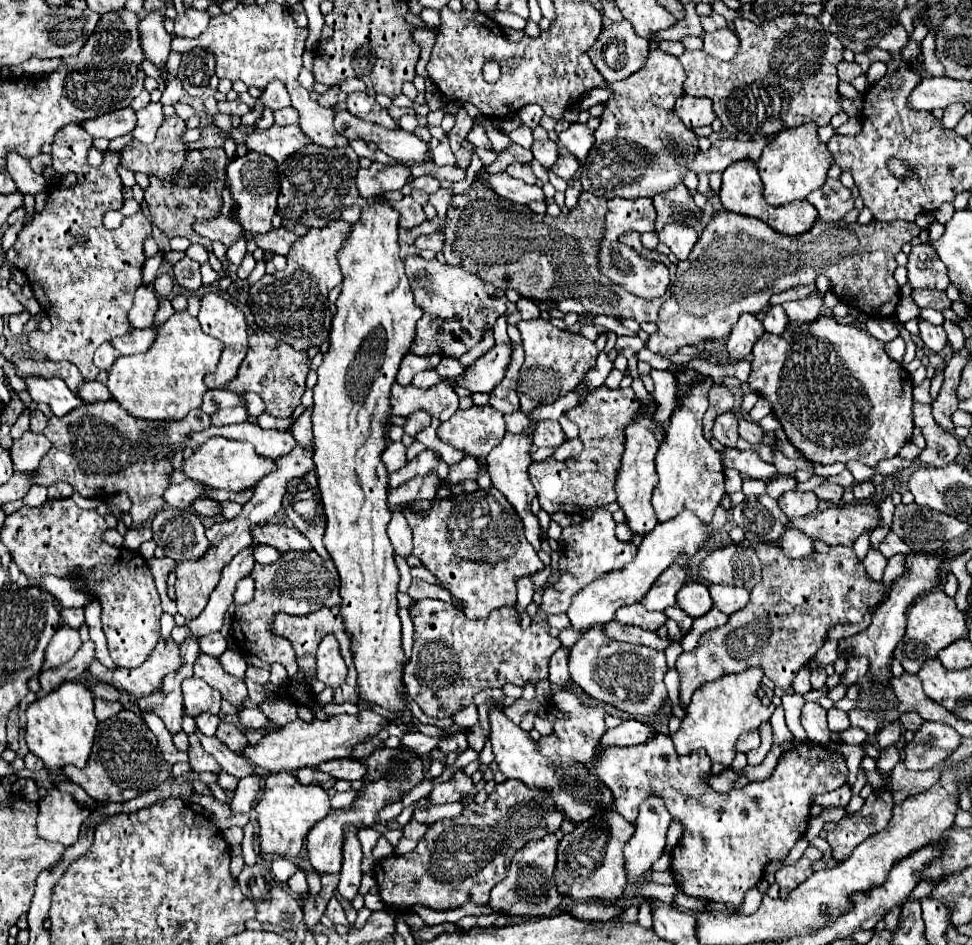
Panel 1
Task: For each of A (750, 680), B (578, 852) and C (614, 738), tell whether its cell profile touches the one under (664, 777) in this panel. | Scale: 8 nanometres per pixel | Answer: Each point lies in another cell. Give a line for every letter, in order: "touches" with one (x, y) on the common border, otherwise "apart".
A: touches (691, 750)
B: touches (624, 818)
C: touches (630, 745)

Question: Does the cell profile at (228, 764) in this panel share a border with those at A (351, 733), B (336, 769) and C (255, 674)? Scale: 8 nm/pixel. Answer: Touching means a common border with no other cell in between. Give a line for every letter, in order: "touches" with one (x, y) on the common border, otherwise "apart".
A: touches (245, 758)
B: apart
C: apart

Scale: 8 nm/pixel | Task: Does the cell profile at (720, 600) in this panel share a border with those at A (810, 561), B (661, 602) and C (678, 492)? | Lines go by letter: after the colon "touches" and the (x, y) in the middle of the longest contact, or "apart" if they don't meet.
A: touches (742, 607)
B: apart
C: apart

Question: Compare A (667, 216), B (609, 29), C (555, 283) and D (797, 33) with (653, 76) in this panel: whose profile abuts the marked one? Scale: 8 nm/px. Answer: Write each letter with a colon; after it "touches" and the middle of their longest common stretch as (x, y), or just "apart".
A: touches (667, 189)
B: touches (631, 73)
C: touches (600, 196)
D: touches (684, 73)

